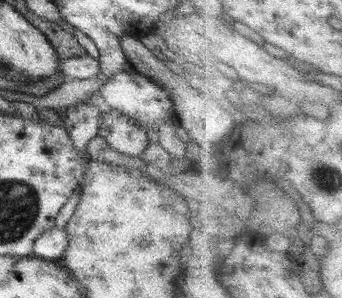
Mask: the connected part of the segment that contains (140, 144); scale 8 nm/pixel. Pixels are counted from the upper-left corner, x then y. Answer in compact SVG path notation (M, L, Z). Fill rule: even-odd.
M112 110L101 116L99 137L124 155L139 157L151 142L150 135L144 128L130 116Z

